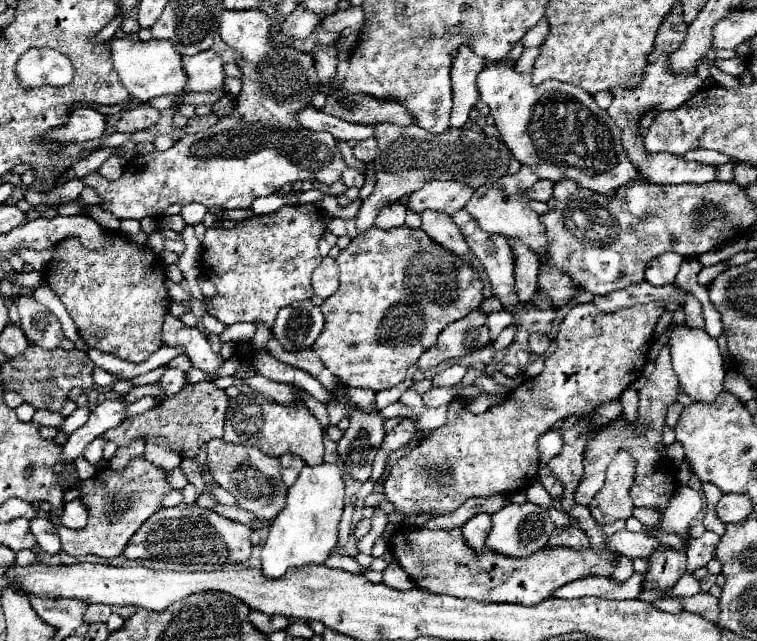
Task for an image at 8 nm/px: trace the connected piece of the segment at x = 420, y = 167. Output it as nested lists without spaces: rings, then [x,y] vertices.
[[[379,124],[375,126],[375,130],[379,130],[379,134],[375,134],[379,142],[379,152],[373,162],[377,184],[373,194],[367,200],[363,200],[355,218],[359,234],[373,226],[375,216],[385,204],[413,194],[429,180],[459,180],[473,188],[479,188],[507,174],[507,146],[495,138],[489,140],[489,136],[485,136],[483,132],[475,132],[471,128],[451,128],[447,134],[429,134],[419,126],[403,128],[395,124]]]

